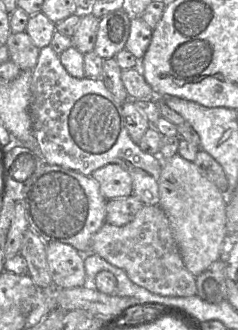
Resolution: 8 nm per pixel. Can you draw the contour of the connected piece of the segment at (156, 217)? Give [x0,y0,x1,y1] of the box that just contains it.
[90,205,197,297]

